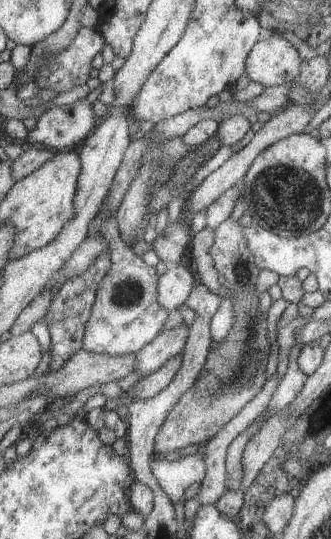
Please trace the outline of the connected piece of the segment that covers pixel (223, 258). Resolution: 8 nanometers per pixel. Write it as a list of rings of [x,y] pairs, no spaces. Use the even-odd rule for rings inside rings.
[[[232,216],[214,229],[214,245],[210,247],[215,270],[226,277],[227,286],[232,291],[234,325],[224,341],[216,341],[206,357],[204,369],[195,385],[192,385],[178,403],[168,412],[166,421],[155,437],[155,453],[164,457],[178,449],[197,444],[208,444],[230,420],[234,419],[246,404],[262,391],[266,381],[265,369],[270,354],[270,340],[267,337],[267,313],[260,309],[261,298],[256,293],[259,269],[244,234],[245,225],[236,222]],[[250,365],[258,365],[256,373],[250,377]]]

